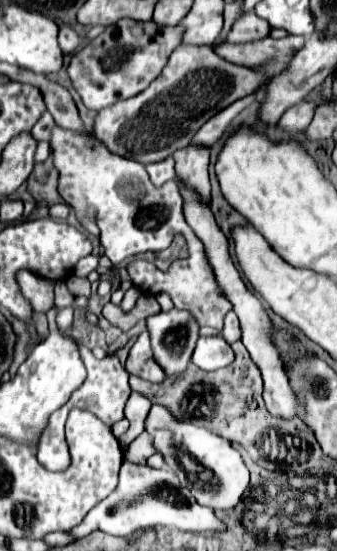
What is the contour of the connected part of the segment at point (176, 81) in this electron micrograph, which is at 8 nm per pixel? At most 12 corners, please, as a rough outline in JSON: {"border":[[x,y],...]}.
{"border":[[181,44],[157,80],[101,110],[95,136],[141,164],[191,144],[265,70]]}

